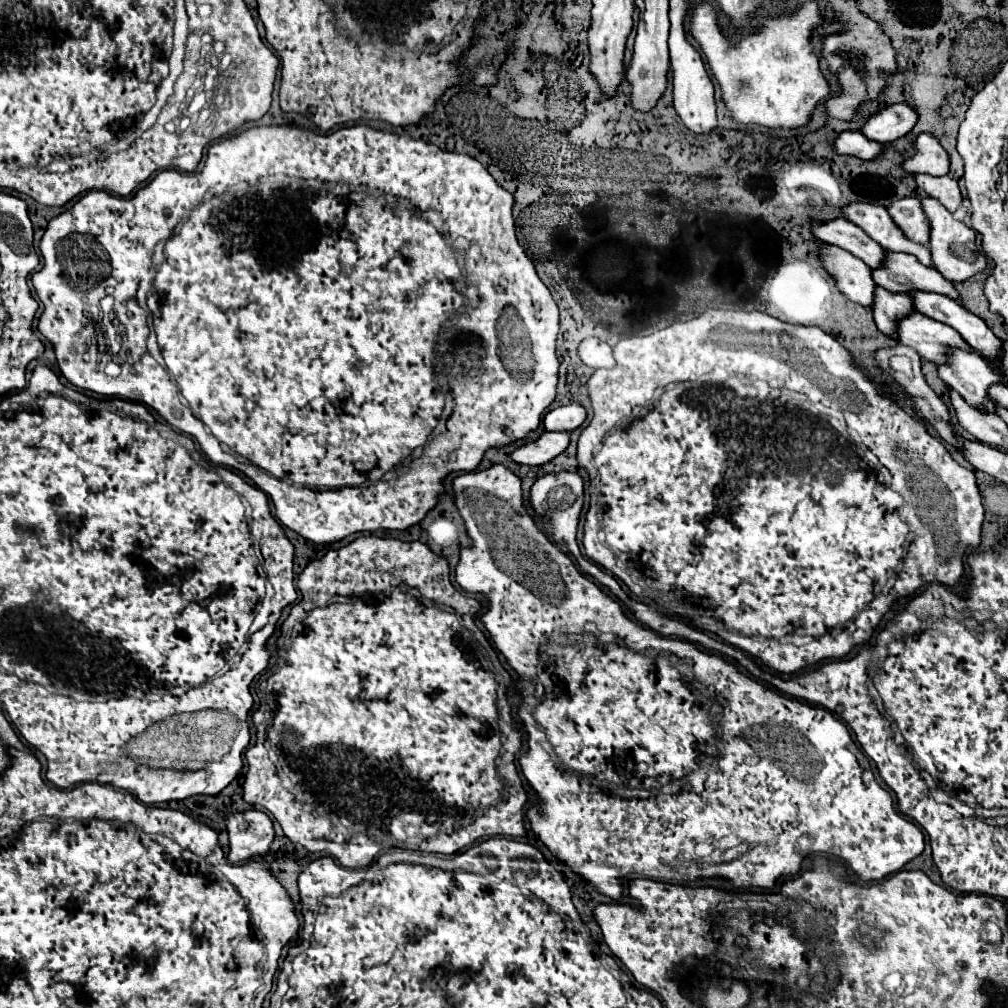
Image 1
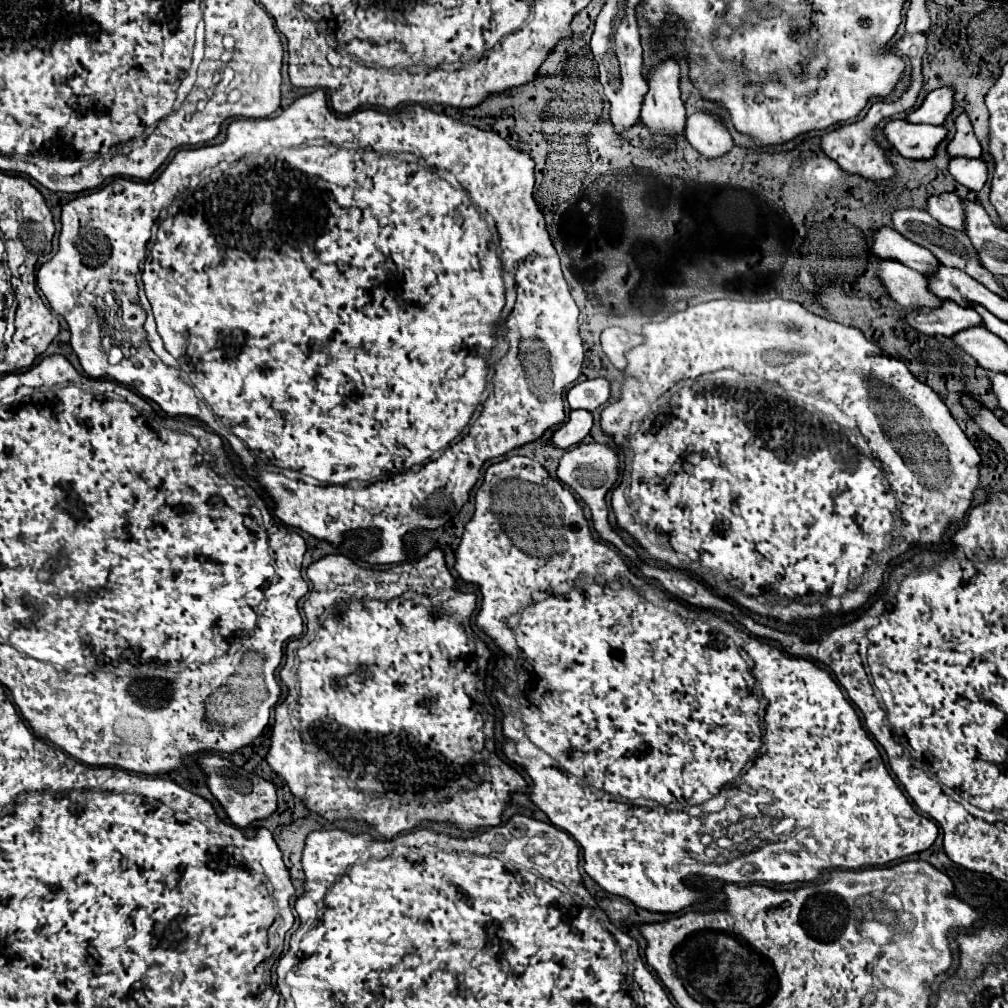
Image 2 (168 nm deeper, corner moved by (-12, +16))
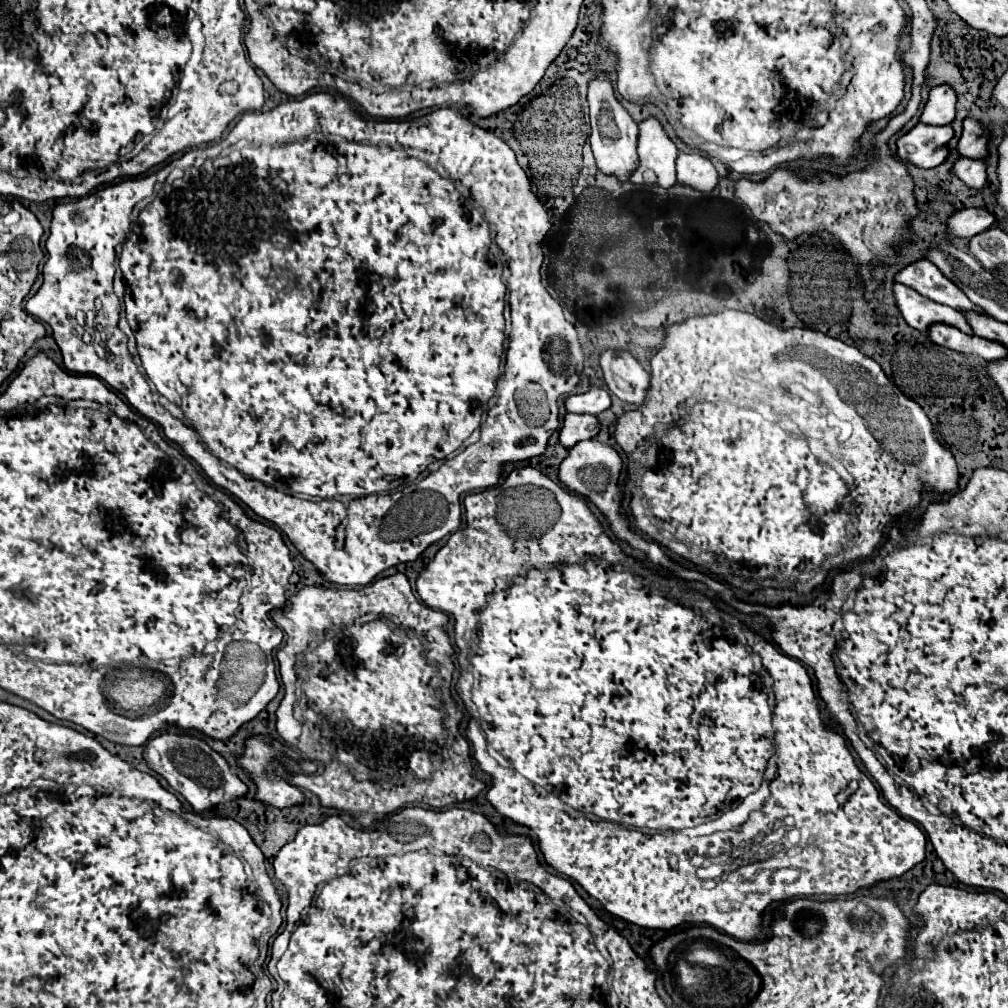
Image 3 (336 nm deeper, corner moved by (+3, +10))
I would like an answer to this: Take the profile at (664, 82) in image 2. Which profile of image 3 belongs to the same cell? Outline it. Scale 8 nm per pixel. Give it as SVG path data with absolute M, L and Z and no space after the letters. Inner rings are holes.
M654 116L642 120L638 130L638 170L632 172L632 182L670 188L676 182L676 144L668 138L664 126Z

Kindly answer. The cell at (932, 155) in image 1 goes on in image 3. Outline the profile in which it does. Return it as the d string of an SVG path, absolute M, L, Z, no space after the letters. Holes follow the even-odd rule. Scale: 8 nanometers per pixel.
M964 118L962 122L962 136L958 140L958 154L960 158L984 158L986 156L986 132L982 130L982 126L972 120L972 118Z

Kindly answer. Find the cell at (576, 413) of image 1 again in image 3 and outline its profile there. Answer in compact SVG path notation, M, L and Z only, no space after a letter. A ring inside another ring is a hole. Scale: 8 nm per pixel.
M592 388L584 394L572 394L564 400L564 408L574 414L600 414L610 408L610 394L602 388Z

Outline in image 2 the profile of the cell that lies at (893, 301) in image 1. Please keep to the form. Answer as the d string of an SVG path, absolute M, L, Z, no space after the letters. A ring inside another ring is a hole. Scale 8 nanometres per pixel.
M943 300L943 308L929 310L929 314L911 312L907 314L907 322L929 336L955 336L957 332L965 328L981 326L983 320L973 308L959 308L957 304L951 304L951 300Z

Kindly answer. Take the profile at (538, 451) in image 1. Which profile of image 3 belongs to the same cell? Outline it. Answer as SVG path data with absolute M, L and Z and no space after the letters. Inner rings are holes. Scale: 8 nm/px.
M566 414L558 440L564 448L572 448L580 440L594 438L598 430L600 430L598 420L592 414Z

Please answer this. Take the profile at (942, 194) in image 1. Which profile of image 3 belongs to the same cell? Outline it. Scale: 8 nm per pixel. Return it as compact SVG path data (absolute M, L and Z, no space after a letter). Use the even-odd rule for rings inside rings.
M960 158L954 162L954 174L968 184L968 188L982 188L986 184L986 166L984 160Z

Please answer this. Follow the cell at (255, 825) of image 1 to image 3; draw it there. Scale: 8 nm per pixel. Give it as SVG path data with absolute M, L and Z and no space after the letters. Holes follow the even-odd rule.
M162 732L146 742L144 758L148 766L162 778L166 778L170 788L182 794L198 814L214 810L218 804L240 800L248 794L248 786L230 770L228 762L218 752L214 752L204 740L192 734Z

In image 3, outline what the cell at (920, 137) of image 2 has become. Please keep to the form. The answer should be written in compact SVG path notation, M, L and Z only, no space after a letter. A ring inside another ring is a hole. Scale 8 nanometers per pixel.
M916 124L910 132L898 138L896 156L918 168L934 168L948 156L948 142L954 136L950 126Z

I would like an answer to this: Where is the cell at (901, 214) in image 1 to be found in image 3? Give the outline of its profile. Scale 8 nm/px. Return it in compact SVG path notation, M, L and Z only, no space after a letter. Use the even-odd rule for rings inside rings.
M964 208L948 216L948 234L954 238L972 238L994 224L994 216L984 208Z

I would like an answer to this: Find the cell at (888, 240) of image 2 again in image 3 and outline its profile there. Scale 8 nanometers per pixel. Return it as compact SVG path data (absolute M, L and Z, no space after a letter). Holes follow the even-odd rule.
M916 260L916 262L906 264L900 272L896 272L894 280L914 288L918 294L922 294L934 302L952 306L956 310L982 312L968 298L964 298L964 292L960 292L956 284L952 284L946 276L942 276L942 272L928 260Z

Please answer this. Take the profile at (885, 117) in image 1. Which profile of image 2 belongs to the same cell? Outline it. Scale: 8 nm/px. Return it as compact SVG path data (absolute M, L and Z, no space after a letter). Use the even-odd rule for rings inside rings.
M951 86L933 90L925 98L925 102L919 110L909 112L907 120L917 122L917 124L943 124L953 110L953 96L955 96L955 90Z

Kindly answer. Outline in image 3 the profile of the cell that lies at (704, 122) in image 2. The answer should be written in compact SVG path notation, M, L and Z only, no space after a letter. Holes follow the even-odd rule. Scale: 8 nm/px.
M680 152L676 160L676 172L678 182L702 192L708 192L718 184L718 172L704 154Z

